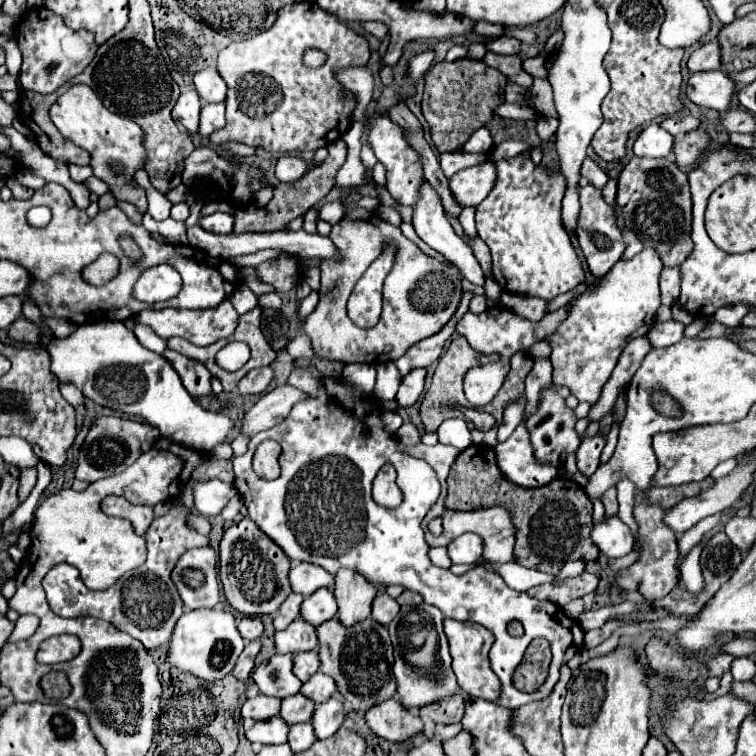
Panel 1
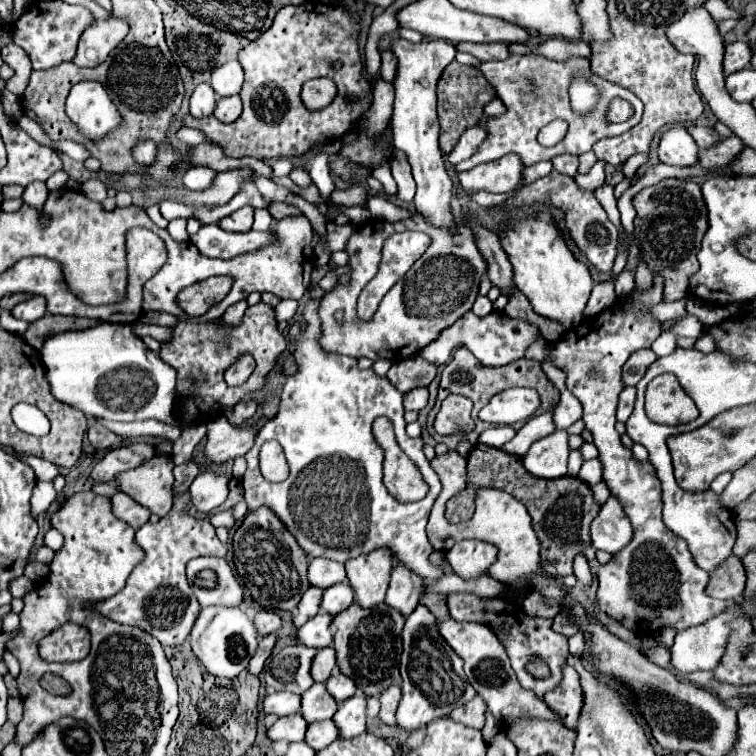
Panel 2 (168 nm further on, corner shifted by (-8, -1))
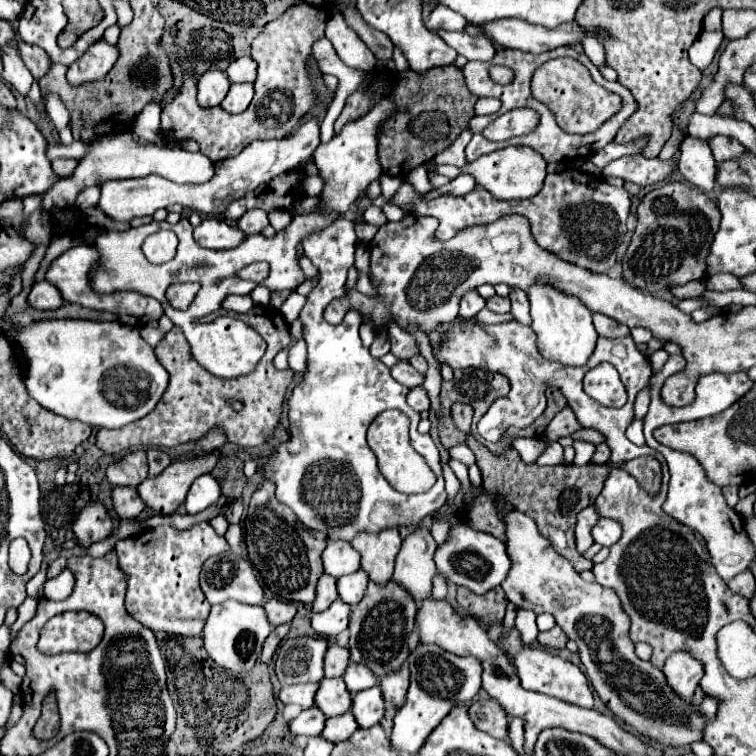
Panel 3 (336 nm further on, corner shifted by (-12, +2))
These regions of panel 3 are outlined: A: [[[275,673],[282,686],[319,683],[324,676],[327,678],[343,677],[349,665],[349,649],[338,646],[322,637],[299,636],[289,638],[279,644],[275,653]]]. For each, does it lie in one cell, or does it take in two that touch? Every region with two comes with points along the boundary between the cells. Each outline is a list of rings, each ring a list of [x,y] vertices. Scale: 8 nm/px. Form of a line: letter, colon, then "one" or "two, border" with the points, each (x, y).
A: two, border (329, 641), (322, 662), (322, 670), (325, 675)

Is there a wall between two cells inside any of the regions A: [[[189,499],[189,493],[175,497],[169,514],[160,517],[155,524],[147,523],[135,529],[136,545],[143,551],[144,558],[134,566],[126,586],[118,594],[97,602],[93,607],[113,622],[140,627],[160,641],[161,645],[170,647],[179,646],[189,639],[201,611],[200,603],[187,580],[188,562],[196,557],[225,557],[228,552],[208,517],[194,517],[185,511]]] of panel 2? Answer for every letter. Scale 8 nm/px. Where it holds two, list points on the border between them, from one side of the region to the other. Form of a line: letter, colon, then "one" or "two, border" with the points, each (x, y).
A: one

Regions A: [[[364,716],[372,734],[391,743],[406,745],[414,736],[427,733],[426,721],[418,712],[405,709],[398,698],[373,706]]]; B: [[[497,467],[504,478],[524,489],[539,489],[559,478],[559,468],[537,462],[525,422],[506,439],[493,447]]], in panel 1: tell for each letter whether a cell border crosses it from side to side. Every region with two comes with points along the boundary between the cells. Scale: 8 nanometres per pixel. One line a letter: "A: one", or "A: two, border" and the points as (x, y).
A: one
B: one

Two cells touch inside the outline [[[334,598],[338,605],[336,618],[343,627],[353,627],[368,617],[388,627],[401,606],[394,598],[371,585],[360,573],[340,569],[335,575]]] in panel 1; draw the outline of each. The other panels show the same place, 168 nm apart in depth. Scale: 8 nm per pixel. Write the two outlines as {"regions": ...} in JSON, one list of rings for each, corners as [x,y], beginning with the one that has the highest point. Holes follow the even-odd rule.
{"regions":[[[[351,569],[338,570],[335,579],[333,594],[338,605],[336,618],[341,625],[353,627],[371,617],[372,602],[380,589]]],[[[380,590],[372,602],[371,619],[376,620],[384,627],[388,627],[400,609],[400,604],[394,598],[392,599],[384,590]]]]}

